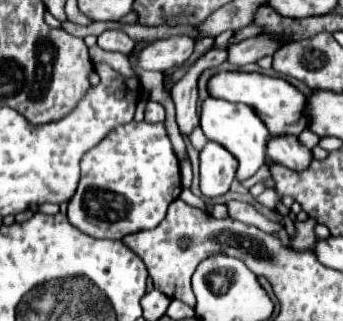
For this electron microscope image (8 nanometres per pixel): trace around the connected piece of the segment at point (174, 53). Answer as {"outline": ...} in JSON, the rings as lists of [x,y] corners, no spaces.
{"outline":[[[182,35],[182,37],[154,41],[146,45],[142,51],[132,53],[132,57],[140,69],[164,73],[180,67],[192,55],[192,47],[194,39]]]}

